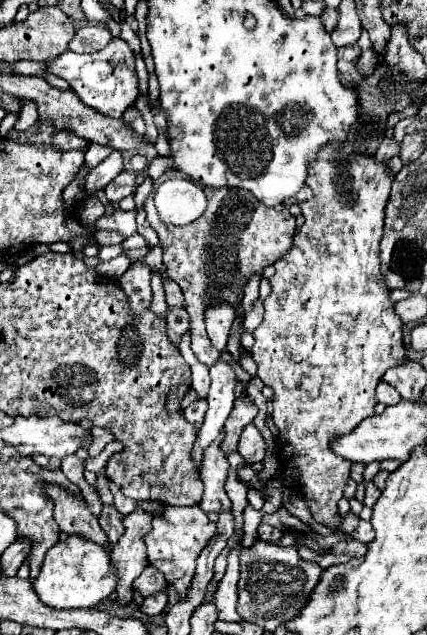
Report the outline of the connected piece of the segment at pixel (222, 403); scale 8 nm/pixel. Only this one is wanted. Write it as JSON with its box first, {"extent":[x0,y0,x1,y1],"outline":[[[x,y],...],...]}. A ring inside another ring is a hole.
{"extent":[194,359,238,469],"outline":[[[216,359],[216,363],[210,367],[210,391],[208,391],[208,411],[206,411],[206,419],[202,423],[202,429],[198,431],[198,439],[196,439],[196,447],[194,447],[194,463],[196,469],[200,469],[202,463],[202,449],[212,443],[212,439],[216,439],[216,435],[220,433],[220,429],[224,427],[232,405],[234,405],[234,387],[238,383],[234,369],[230,367],[228,359]]]}

